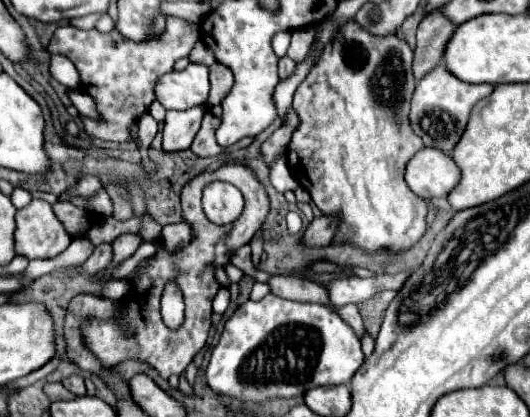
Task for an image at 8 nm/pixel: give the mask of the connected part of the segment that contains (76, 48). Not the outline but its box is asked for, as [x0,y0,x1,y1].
[48,16,198,142]

